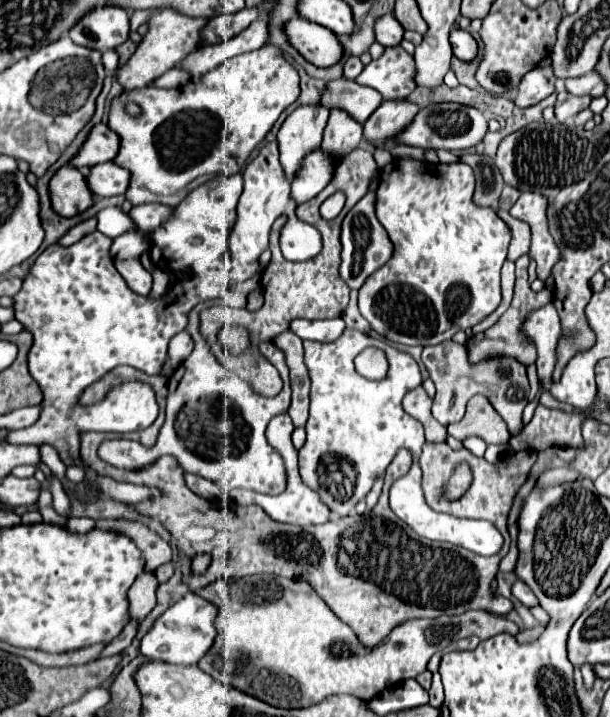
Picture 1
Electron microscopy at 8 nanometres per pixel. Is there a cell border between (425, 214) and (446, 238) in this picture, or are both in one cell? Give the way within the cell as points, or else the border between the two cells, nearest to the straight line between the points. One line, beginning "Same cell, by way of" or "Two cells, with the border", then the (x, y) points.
Same cell, by way of (437, 223)

